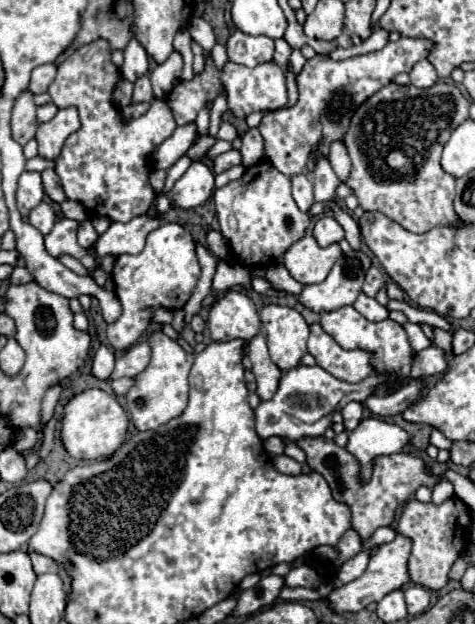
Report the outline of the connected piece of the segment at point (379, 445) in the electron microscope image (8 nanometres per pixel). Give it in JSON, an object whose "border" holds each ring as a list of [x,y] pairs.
{"border":[[[363,418],[349,434],[347,450],[359,460],[363,480],[367,480],[367,476],[371,476],[371,460],[375,456],[401,452],[409,440],[411,436],[395,424],[383,422],[379,418]]]}

